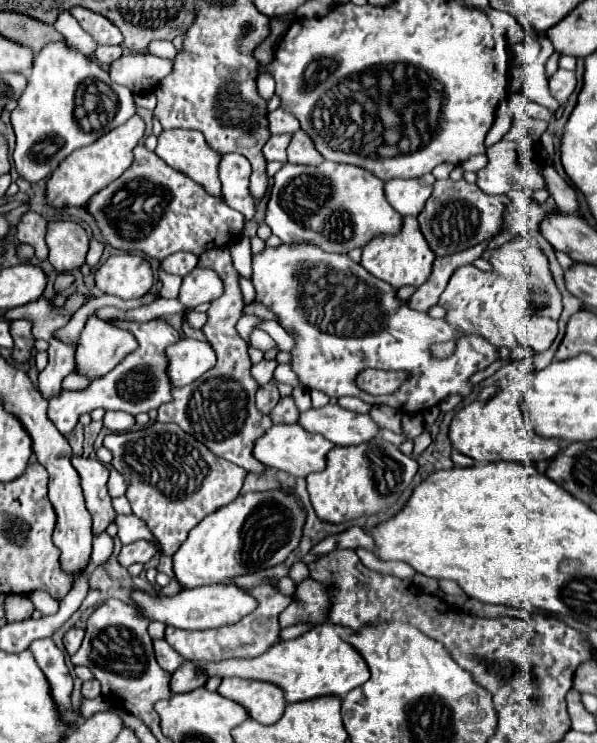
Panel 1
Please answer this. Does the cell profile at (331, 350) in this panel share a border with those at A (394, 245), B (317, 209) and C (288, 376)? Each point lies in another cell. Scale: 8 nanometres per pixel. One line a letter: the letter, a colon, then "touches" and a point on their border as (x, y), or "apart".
A: touches (377, 276)
B: touches (317, 245)
C: touches (295, 373)

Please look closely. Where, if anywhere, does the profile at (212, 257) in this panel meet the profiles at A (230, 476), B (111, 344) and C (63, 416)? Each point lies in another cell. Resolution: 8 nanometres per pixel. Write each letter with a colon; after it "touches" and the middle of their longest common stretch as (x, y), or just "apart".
A: touches (204, 445)
B: apart
C: touches (168, 401)

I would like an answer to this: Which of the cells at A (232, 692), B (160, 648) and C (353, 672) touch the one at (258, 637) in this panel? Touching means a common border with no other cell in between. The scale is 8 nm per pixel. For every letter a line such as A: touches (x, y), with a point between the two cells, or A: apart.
A: apart
B: touches (174, 649)
C: touches (236, 657)

